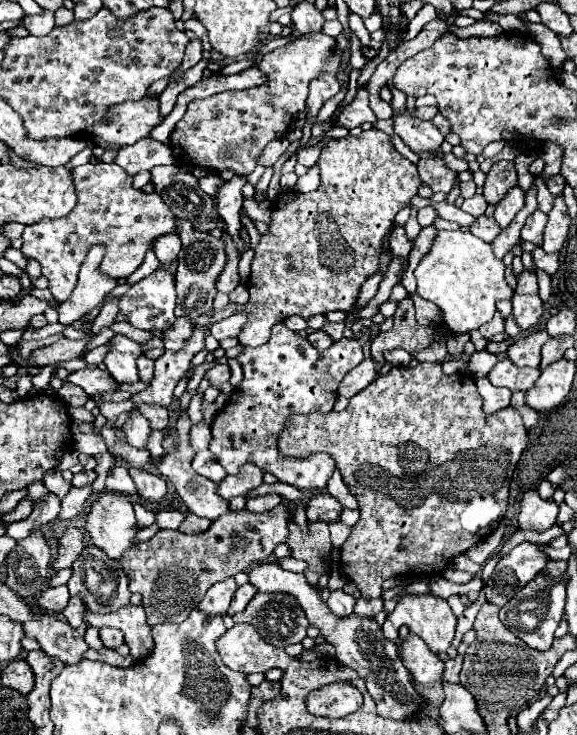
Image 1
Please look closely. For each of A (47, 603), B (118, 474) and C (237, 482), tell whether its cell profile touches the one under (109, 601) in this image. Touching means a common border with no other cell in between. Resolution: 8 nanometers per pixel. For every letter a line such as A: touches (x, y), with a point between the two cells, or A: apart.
A: touches (68, 590)
B: apart
C: apart

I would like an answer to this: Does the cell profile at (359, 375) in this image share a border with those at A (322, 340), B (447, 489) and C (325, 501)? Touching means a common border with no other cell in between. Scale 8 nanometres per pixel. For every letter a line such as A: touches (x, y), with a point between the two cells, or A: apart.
A: apart
B: touches (362, 389)
C: apart

